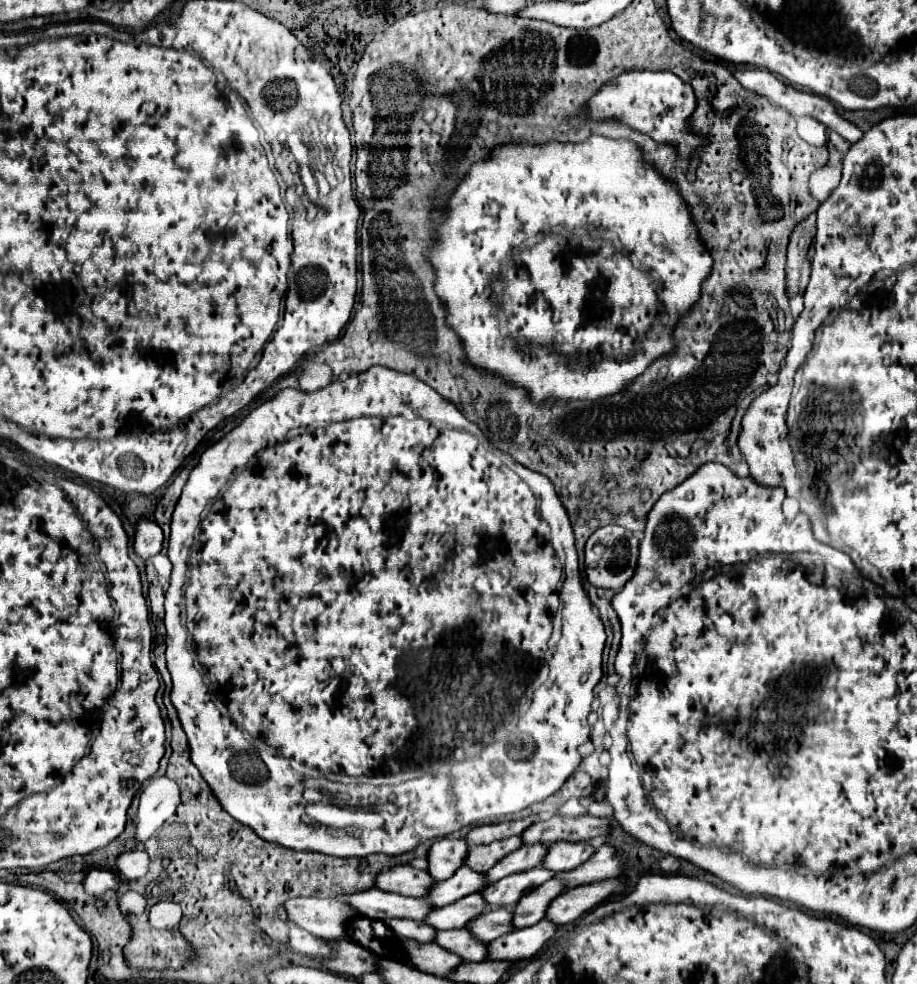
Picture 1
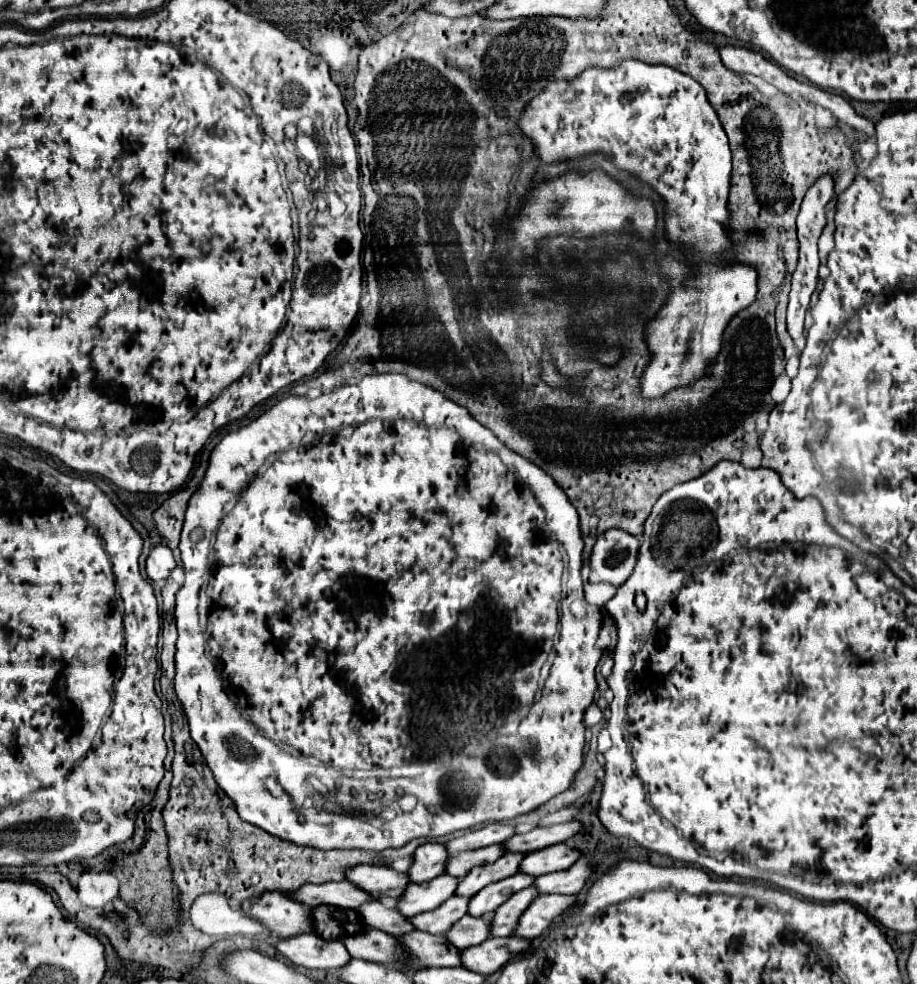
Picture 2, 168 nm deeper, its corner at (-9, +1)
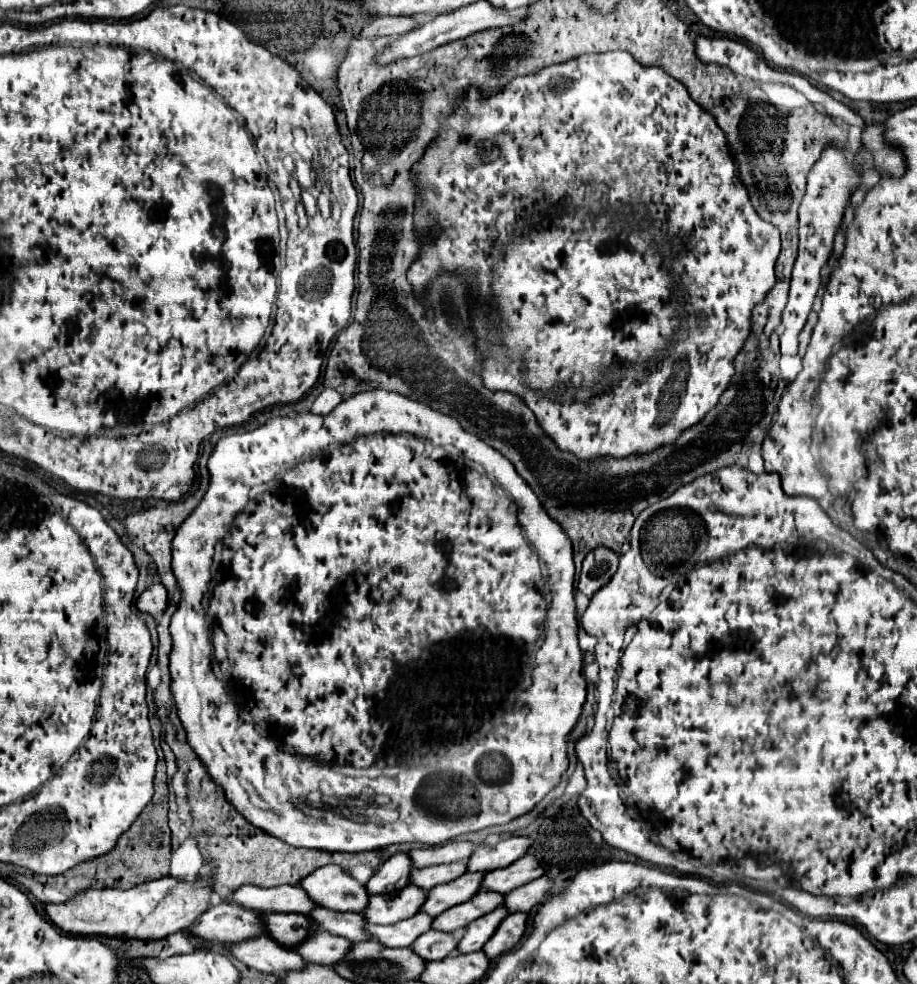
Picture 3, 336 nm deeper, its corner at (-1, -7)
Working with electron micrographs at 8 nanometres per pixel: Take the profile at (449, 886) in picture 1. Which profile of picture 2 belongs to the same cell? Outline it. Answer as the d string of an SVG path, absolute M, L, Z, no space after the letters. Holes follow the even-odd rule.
M441 874L429 882L405 886L405 892L397 900L397 910L405 916L411 918L415 914L421 914L425 910L433 910L435 906L441 906L445 898L453 896L453 890L457 888L457 878L449 878L449 874Z

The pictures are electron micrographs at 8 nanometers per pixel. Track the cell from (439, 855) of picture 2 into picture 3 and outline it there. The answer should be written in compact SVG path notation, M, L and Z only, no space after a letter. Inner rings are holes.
M399 852L381 866L381 872L379 870L375 872L375 876L367 882L367 890L369 894L389 894L393 890L401 890L409 884L411 872L413 872L411 858Z

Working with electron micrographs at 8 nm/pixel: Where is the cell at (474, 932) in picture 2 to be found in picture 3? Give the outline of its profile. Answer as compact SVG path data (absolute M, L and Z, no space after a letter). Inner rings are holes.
M429 930L421 934L411 946L427 962L443 960L453 950L457 950L457 938L453 934L441 934L439 930Z

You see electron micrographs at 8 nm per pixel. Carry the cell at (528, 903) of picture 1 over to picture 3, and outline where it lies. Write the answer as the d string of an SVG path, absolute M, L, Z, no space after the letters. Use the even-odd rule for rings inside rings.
M499 906L499 908L495 908L493 912L489 912L489 914L485 914L485 916L477 918L475 922L471 922L469 928L467 928L467 934L461 938L457 950L459 950L461 954L469 954L469 952L481 950L481 948L485 946L485 942L495 934L497 926L501 924L501 920L503 920L507 914L509 914L509 912L507 912L503 906Z

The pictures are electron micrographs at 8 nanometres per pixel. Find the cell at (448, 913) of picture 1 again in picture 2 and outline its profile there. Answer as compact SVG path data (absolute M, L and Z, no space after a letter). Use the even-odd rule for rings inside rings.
M453 896L445 900L441 906L437 906L435 910L421 912L409 918L409 922L415 926L415 930L429 932L429 934L445 934L445 930L449 930L449 926L457 922L457 918L467 914L467 904L469 904L469 898Z

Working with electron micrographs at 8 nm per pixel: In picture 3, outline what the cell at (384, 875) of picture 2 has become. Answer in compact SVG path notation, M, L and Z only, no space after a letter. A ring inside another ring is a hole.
M337 864L317 868L301 880L301 888L319 904L331 910L363 912L369 902L365 884L357 882L347 870Z

